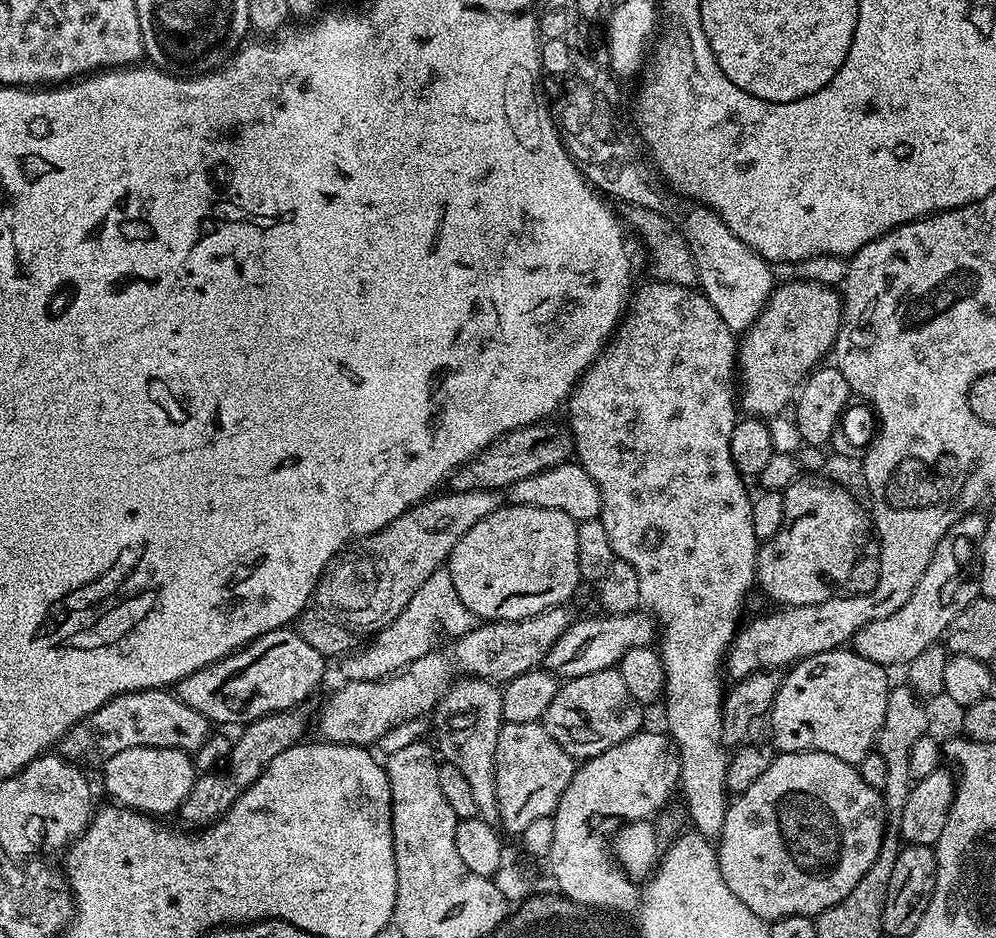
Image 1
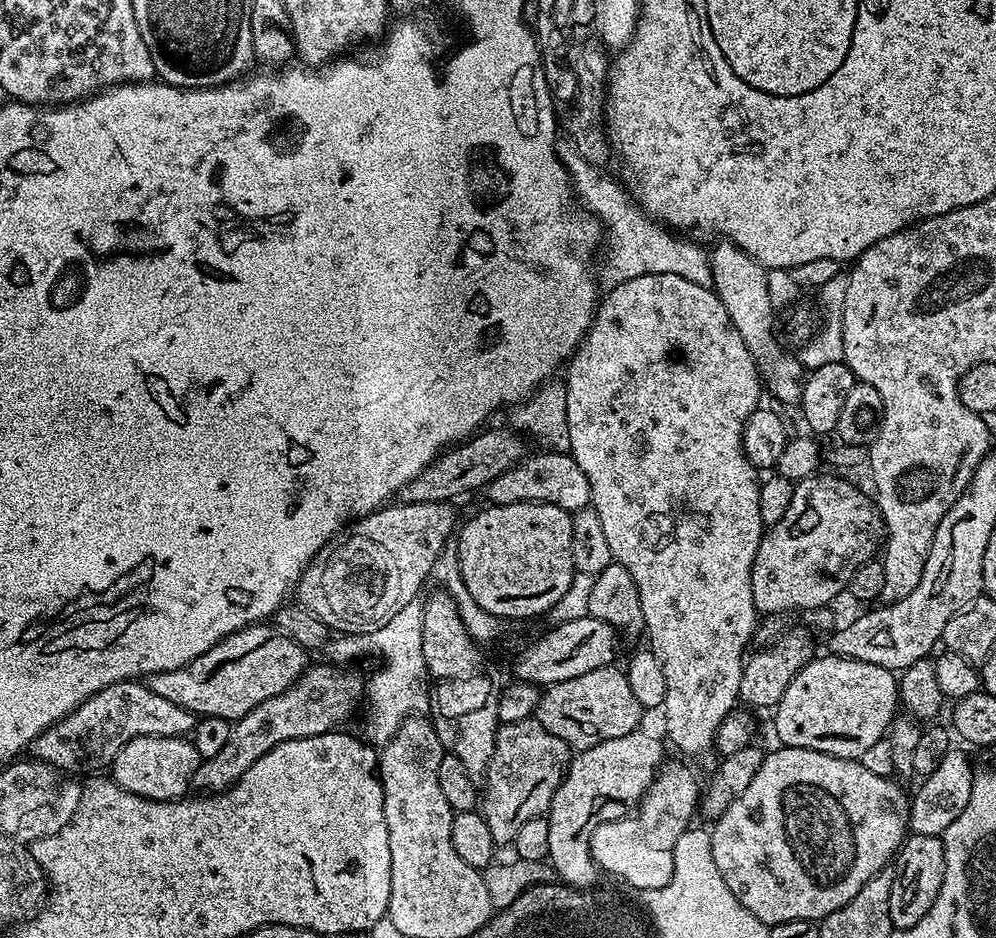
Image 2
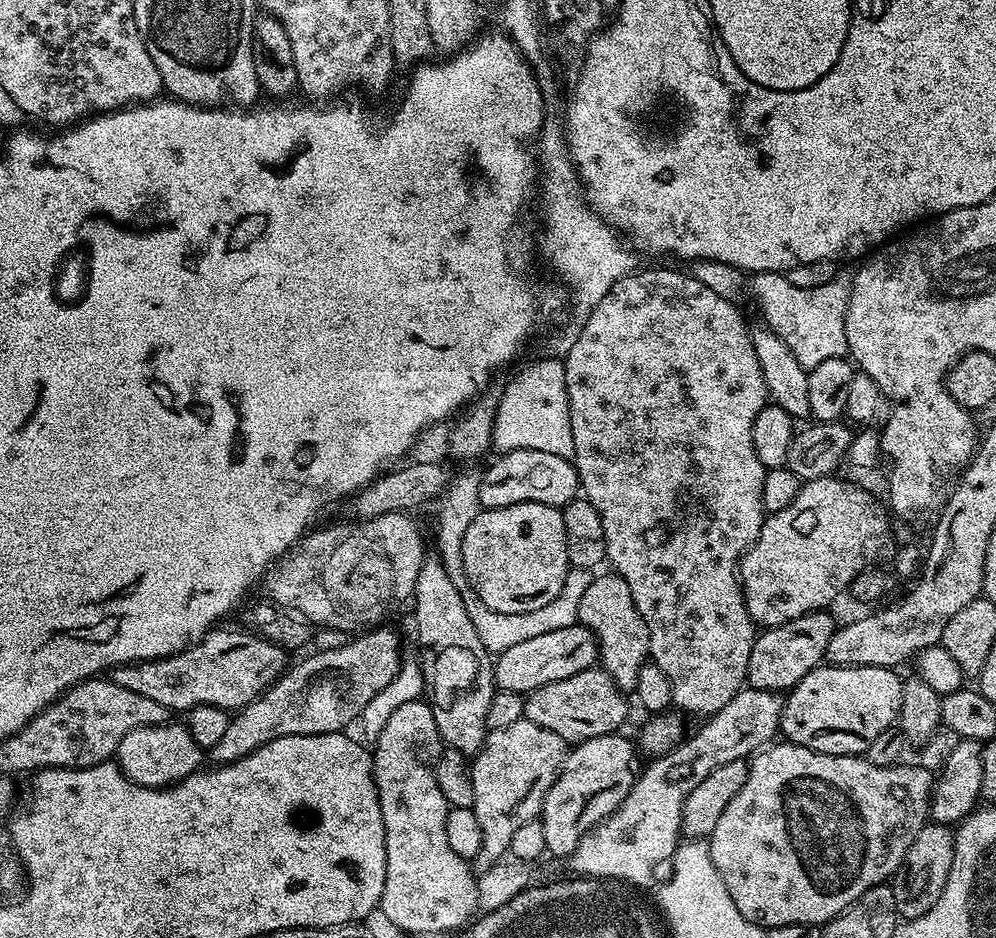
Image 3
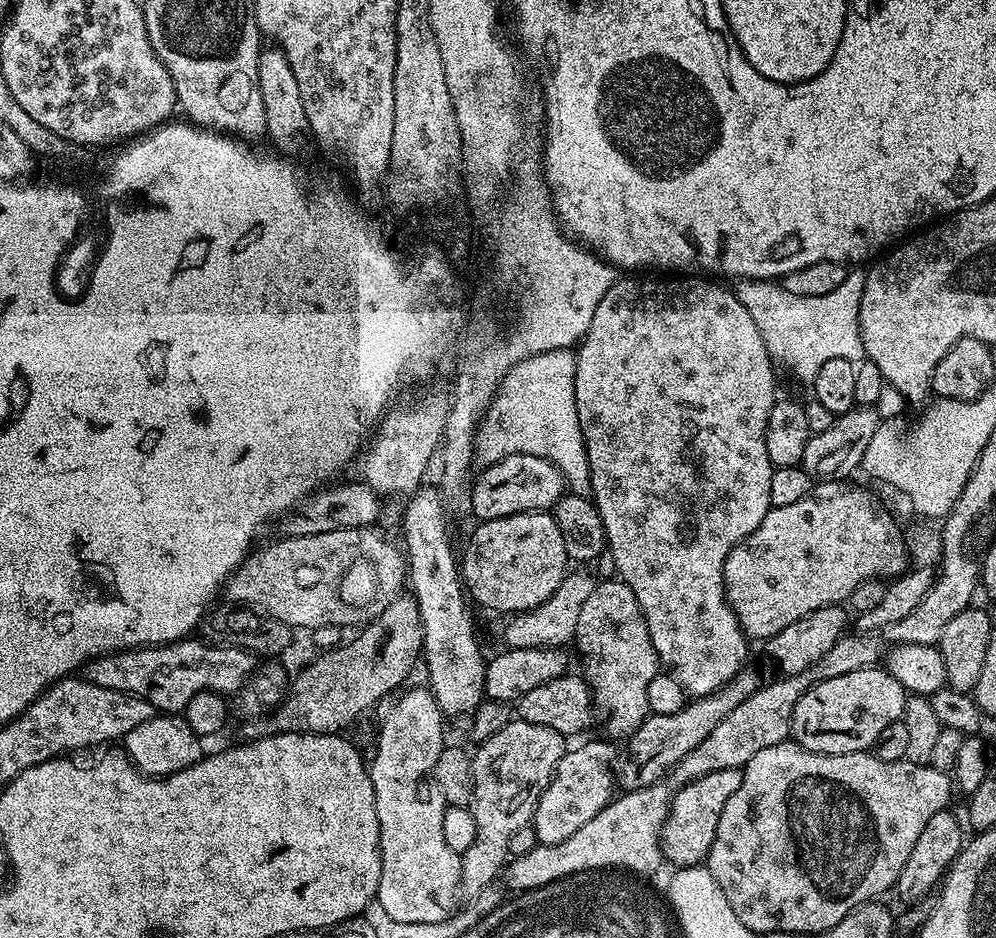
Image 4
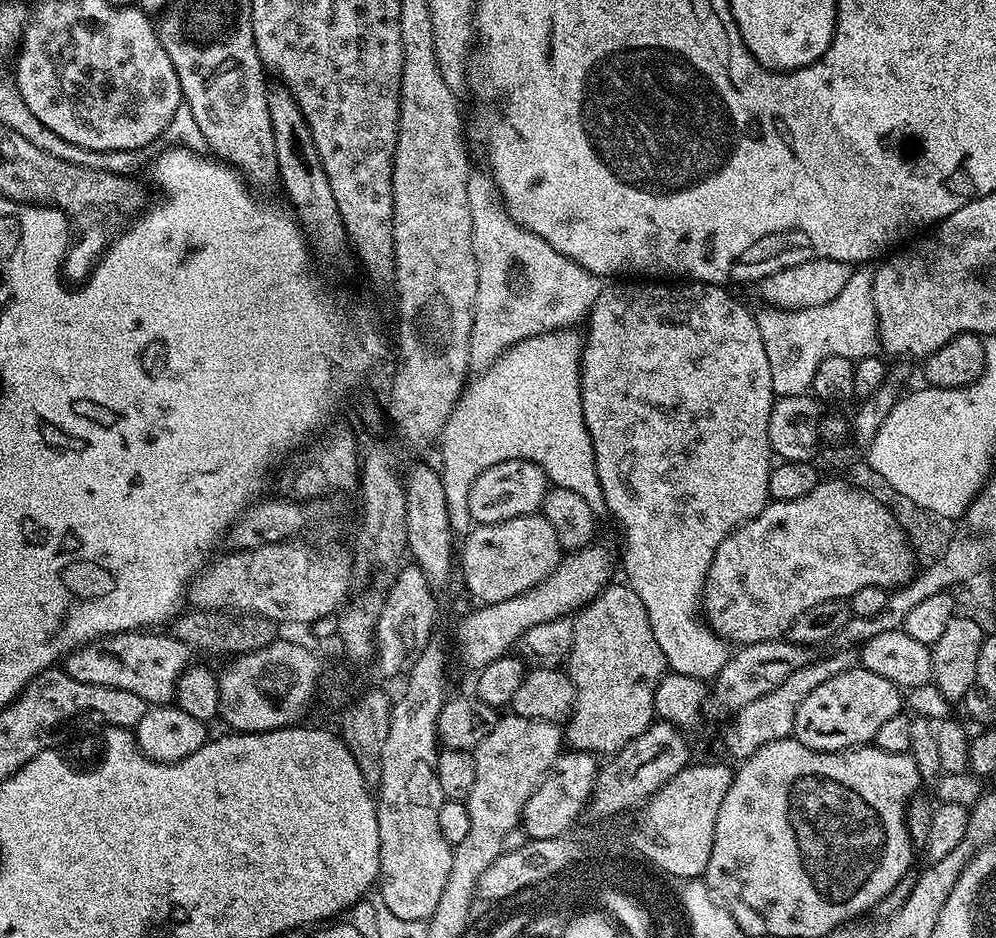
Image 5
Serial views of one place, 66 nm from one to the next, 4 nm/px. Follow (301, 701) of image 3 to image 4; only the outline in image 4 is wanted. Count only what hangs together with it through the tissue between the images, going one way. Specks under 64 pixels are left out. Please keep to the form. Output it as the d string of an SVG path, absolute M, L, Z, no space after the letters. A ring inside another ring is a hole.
M394 601L386 606L386 610L382 610L378 619L369 620L359 632L360 636L354 637L349 644L344 642L321 651L313 664L306 665L297 676L295 673L277 708L269 716L260 714L248 718L240 728L244 735L241 737L249 741L277 732L340 734L347 724L354 723L383 696L391 697L421 659L424 647L422 618L418 610L400 610L400 603Z

